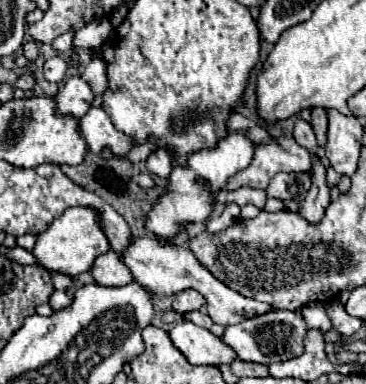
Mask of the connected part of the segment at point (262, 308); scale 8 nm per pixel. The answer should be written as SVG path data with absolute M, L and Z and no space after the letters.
M136 239L126 253L122 255L124 263L128 265L128 269L134 275L134 281L138 285L142 285L146 291L150 291L152 295L158 297L166 297L166 295L174 295L180 293L182 289L196 289L198 293L202 293L206 297L206 313L210 315L210 319L214 323L220 325L234 325L240 323L244 319L262 315L272 311L274 307L268 303L260 303L256 299L248 299L236 291L232 291L230 287L226 287L222 281L218 281L210 271L206 271L196 259L194 255L190 255L190 249L186 245L174 245L174 243L164 243L160 239Z

